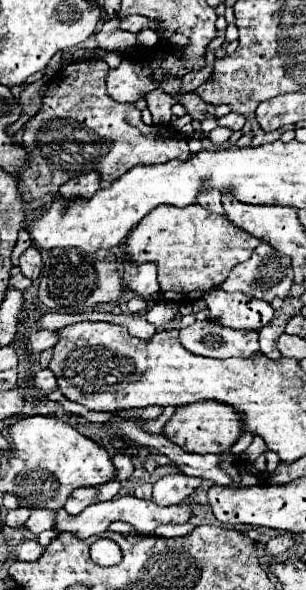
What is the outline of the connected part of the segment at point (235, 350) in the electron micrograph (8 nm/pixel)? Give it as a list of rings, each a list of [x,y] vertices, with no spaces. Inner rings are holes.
[[[194,322],[178,334],[180,344],[198,356],[250,358],[260,352],[258,332],[240,332],[212,322]]]

